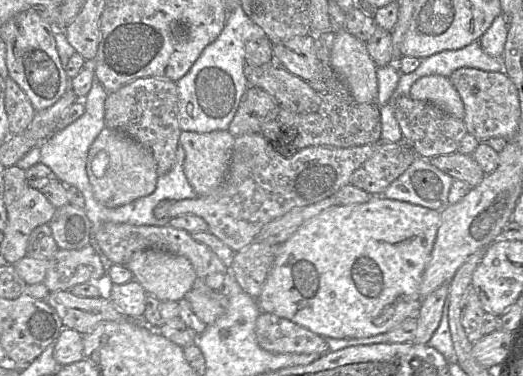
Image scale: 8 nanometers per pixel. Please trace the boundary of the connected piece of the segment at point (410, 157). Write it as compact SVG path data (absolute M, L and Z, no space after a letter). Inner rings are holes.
M405 141L380 143L375 152L353 173L350 183L373 195L383 195L384 190L416 159L417 155Z

